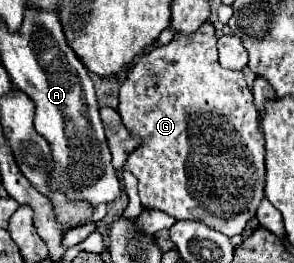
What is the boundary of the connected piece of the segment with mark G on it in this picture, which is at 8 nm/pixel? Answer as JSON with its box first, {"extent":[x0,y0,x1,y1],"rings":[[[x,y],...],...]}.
{"extent":[118,22,264,236],"rings":[[[210,22],[192,34],[174,34],[166,46],[144,54],[120,86],[118,112],[126,130],[140,138],[140,146],[128,156],[124,170],[138,178],[144,208],[162,210],[176,220],[200,220],[226,236],[242,234],[264,198],[264,136],[244,74],[222,68],[218,62]]]}

